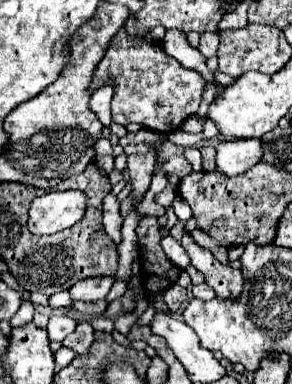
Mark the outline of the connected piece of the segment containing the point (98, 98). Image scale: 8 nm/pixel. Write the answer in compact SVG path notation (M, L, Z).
M104 84L100 90L96 90L90 98L90 110L94 110L104 126L110 126L112 114L110 114L110 100L114 96L114 84Z

